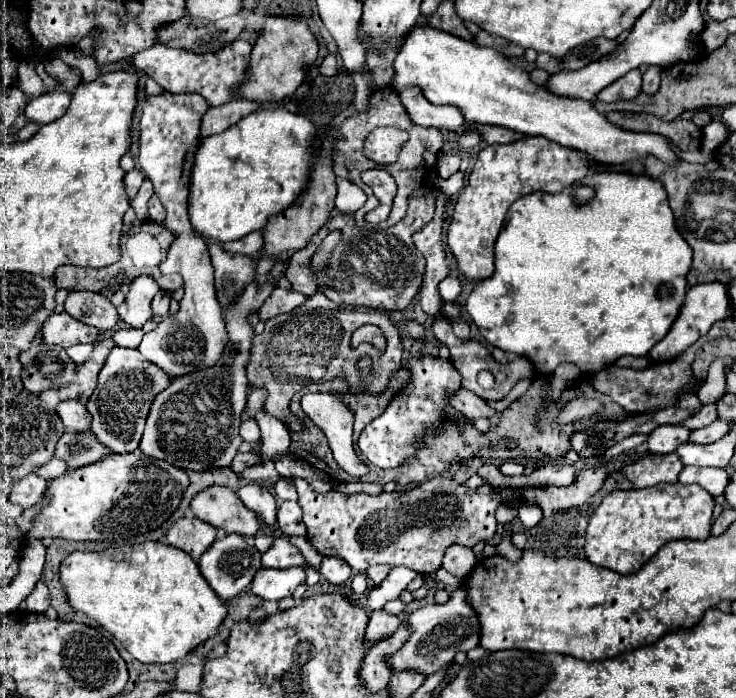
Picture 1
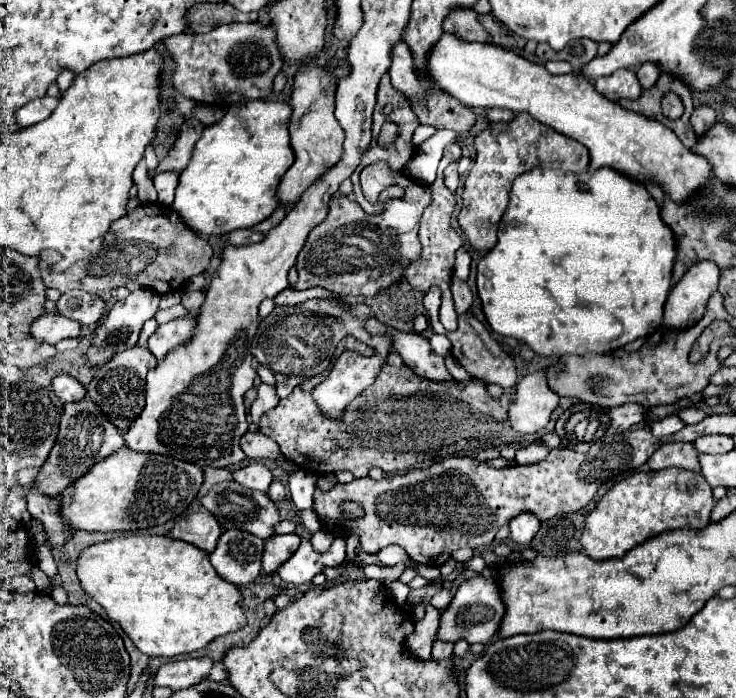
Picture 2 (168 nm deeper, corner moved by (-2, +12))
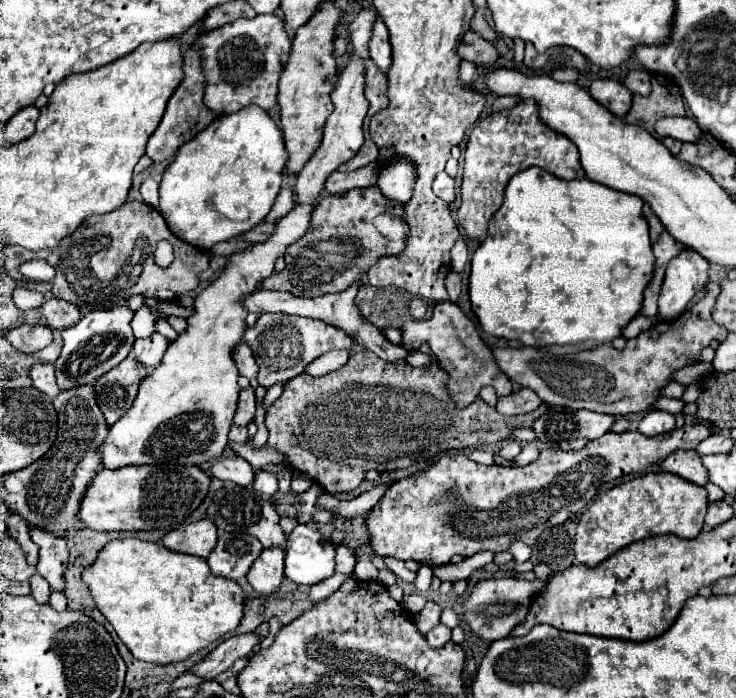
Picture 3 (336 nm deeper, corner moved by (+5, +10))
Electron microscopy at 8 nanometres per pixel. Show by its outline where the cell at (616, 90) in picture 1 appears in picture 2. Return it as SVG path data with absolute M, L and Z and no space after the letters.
M628 68L620 70L620 72L614 72L612 76L608 78L598 78L594 82L596 90L600 94L604 94L608 100L612 102L618 102L620 98L630 98L630 100L636 100L642 92L642 86L636 78L636 74Z

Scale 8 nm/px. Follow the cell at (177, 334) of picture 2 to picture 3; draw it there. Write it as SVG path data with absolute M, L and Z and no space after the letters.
M153 334L153 336L149 336L149 338L135 340L135 344L133 344L133 354L135 354L135 360L141 362L143 366L155 368L155 366L161 362L167 346L169 346L169 342L167 342L161 334Z

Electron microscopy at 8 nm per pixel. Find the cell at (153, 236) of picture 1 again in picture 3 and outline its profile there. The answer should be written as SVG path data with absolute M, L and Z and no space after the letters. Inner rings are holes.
M125 202L121 208L117 208L109 214L89 216L85 222L81 222L81 226L69 238L63 238L59 242L59 246L53 250L31 252L31 250L25 250L19 246L5 246L3 254L5 254L5 270L13 280L21 280L21 274L17 272L19 264L33 260L33 258L47 260L55 268L53 296L73 302L79 308L87 306L91 310L97 310L101 306L105 306L105 308L117 306L117 304L127 306L129 298L133 294L145 294L145 298L155 298L155 300L175 300L175 298L195 290L199 286L199 274L209 268L209 256L205 254L205 250L191 246L191 244L179 240L177 236L173 236L171 230L165 226L163 216L155 208L145 206L143 202ZM161 240L167 240L173 246L173 254L175 254L175 260L167 270L157 268L153 262L153 252Z

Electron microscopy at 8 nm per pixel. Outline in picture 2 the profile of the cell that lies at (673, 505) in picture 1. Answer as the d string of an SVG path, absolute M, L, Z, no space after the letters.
M666 468L666 470L650 470L650 472L636 472L624 478L622 482L614 484L608 492L602 496L602 500L596 504L596 508L586 516L584 530L580 538L584 552L594 560L608 560L608 558L620 558L626 552L630 552L634 546L646 542L652 536L658 536L672 528L696 528L702 530L710 524L710 512L714 508L712 488L704 480L702 474L680 470L680 468Z

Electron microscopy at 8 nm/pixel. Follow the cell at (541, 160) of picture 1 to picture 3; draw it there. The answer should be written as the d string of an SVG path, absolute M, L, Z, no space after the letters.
M523 100L515 108L491 112L483 118L471 132L465 162L463 162L463 184L461 184L461 208L457 212L457 220L463 224L469 238L483 238L487 232L487 224L495 210L503 204L503 192L507 182L521 170L539 166L549 174L573 180L583 178L579 164L577 146L559 132L553 132L539 118L537 104L533 100Z

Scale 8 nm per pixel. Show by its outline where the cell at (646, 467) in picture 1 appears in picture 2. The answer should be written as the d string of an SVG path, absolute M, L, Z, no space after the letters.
M670 442L662 444L646 462L650 470L662 470L662 468L684 468L700 472L698 464L698 452L690 442Z

